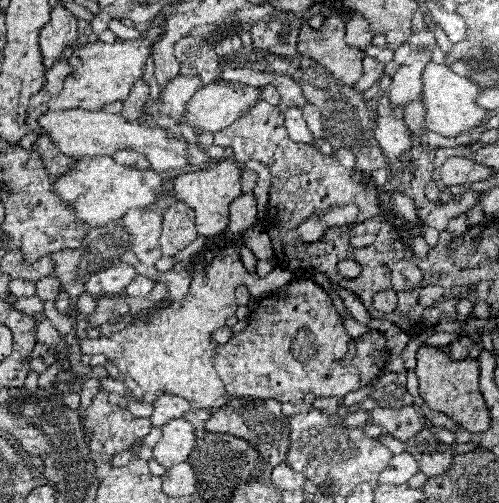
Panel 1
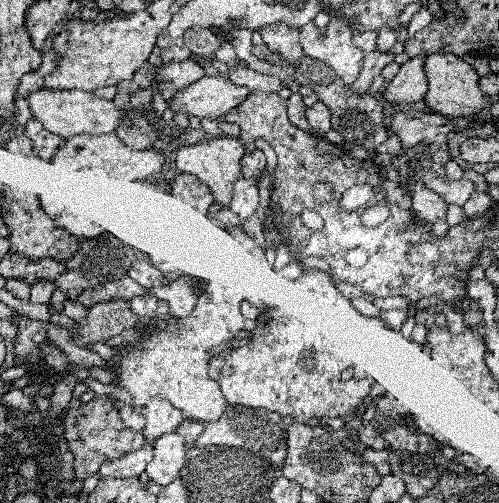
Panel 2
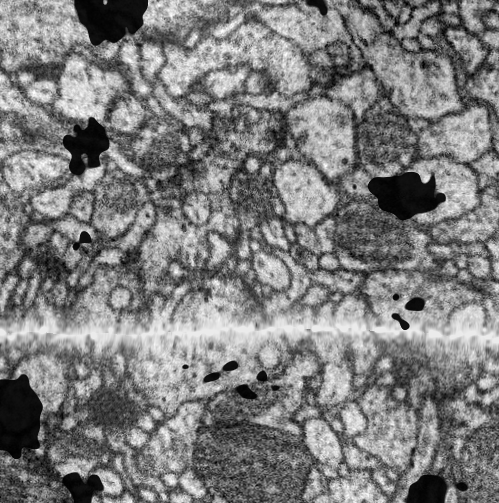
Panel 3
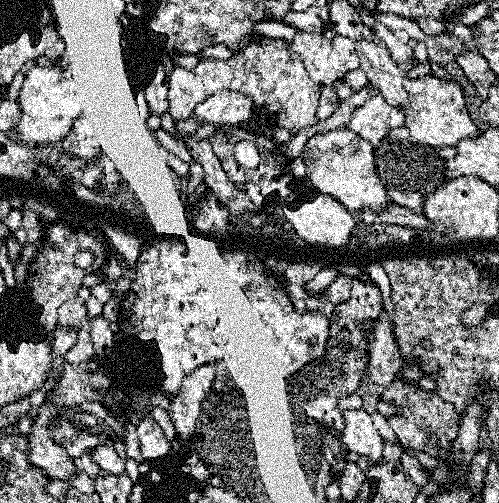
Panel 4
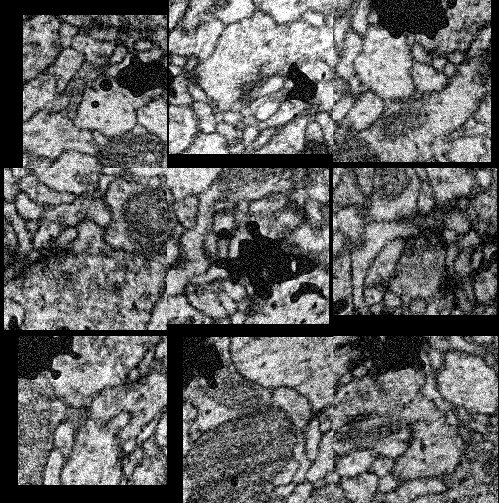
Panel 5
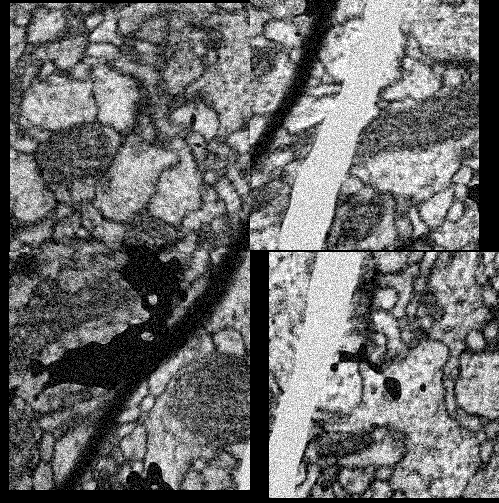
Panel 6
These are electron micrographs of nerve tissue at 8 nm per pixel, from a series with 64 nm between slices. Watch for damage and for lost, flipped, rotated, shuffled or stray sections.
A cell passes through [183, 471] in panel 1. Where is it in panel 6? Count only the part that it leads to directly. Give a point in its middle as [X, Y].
[135, 446]

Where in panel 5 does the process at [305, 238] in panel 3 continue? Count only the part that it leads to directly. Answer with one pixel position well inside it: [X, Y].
[185, 211]

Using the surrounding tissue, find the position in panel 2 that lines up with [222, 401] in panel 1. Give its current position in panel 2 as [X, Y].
[224, 416]

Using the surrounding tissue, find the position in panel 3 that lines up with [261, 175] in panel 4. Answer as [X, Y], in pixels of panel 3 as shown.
[257, 144]

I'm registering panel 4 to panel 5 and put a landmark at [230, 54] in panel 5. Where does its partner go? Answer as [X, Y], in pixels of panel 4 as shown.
[293, 76]

